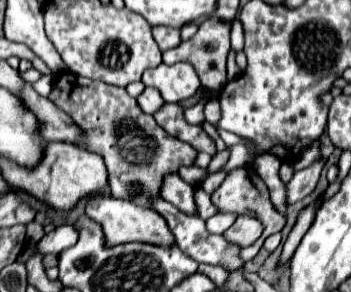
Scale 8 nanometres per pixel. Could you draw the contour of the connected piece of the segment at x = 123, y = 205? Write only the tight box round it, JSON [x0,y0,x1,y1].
[86,190,172,246]

